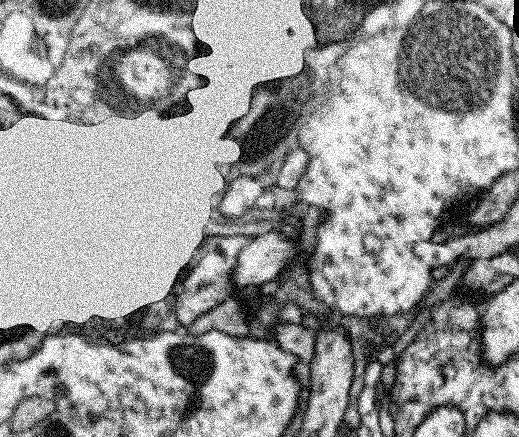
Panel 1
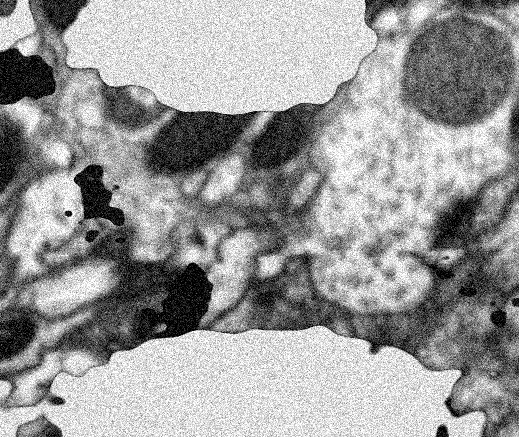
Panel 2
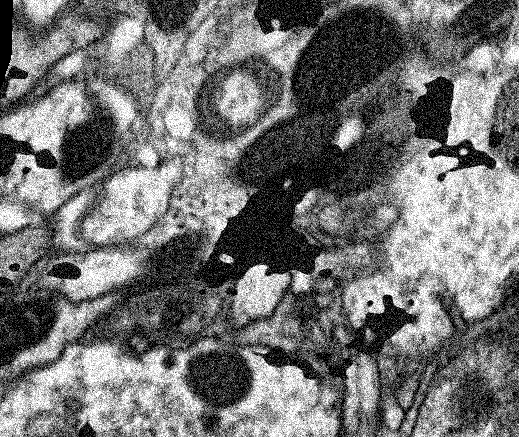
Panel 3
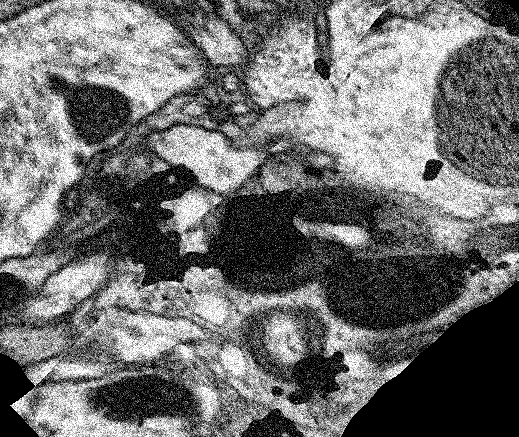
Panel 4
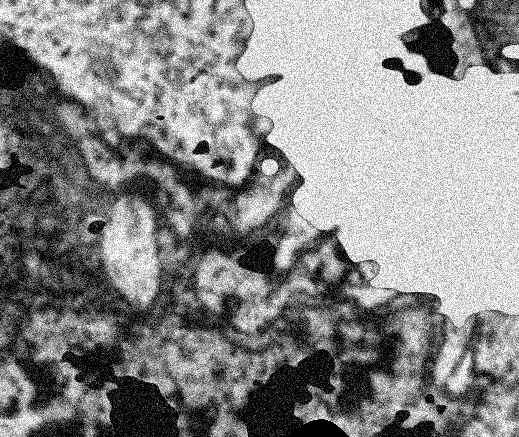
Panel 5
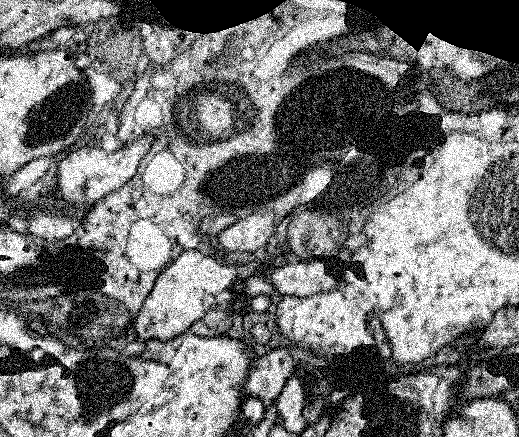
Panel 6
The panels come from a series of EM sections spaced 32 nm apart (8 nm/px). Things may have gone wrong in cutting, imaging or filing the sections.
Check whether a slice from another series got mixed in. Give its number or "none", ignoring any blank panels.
5

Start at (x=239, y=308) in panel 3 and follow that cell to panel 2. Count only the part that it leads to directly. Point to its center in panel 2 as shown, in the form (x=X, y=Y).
(x=223, y=288)

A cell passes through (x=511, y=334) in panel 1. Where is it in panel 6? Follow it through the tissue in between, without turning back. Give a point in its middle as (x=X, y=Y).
(x=484, y=433)

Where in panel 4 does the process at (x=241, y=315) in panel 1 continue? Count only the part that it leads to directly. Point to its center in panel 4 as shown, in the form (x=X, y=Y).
(x=167, y=116)

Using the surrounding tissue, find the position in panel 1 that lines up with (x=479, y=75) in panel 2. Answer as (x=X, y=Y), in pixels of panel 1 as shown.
(x=469, y=62)

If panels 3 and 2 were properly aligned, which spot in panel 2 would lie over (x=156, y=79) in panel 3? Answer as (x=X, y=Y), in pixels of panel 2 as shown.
(x=61, y=77)

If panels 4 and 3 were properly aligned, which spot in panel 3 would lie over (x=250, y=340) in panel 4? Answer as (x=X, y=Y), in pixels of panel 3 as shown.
(x=209, y=123)

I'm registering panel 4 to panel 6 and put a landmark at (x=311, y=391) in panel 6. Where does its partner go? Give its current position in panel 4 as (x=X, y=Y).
(x=251, y=19)

